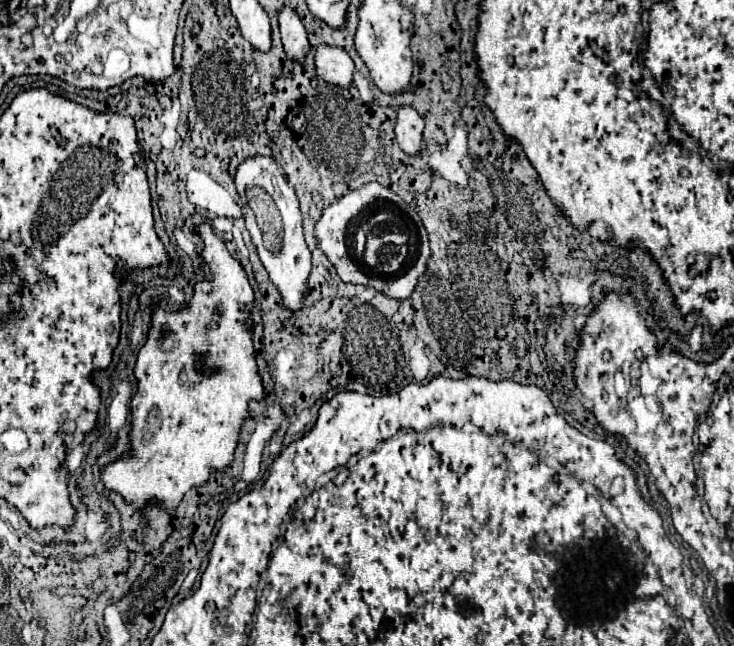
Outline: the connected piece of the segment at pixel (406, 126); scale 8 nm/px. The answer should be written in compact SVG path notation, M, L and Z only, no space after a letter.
M399 106L395 118L395 136L407 154L419 154L425 122L413 106Z

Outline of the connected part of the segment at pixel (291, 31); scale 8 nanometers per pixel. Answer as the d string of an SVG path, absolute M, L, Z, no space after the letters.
M289 6L279 10L279 30L281 30L281 40L285 46L285 54L291 60L303 60L309 52L309 40L305 34L305 28L297 16L297 12Z

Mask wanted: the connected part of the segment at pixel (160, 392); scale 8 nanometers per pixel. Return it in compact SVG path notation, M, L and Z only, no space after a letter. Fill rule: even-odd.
M195 224L193 232L203 242L199 258L203 260L209 278L195 284L193 298L185 308L169 312L163 306L151 306L151 330L135 364L137 394L131 398L131 448L121 456L121 460L107 464L101 472L103 486L119 492L135 510L163 506L171 516L191 488L203 486L211 478L211 472L223 472L231 466L241 428L245 420L249 420L249 402L265 398L251 336L251 310L255 306L253 286L239 260L233 258L225 242L215 236L211 224ZM217 308L221 308L219 324L217 328L211 328ZM163 328L173 332L173 348L161 348L159 338Z

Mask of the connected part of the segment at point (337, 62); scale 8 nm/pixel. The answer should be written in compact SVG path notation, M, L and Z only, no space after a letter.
M319 44L315 50L315 66L317 74L331 84L347 88L353 80L353 60L343 48Z

